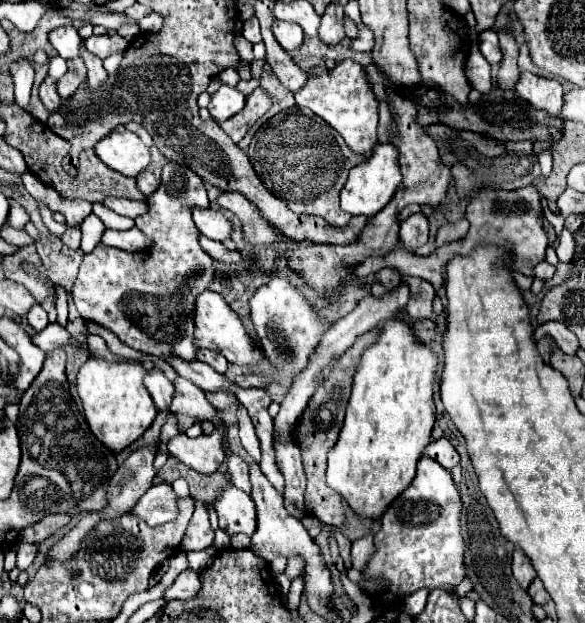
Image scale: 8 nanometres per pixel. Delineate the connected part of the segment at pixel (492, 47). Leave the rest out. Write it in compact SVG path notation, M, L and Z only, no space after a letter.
M485 30L481 36L479 36L479 48L483 52L483 56L487 58L489 64L499 64L503 54L501 54L501 48L499 48L499 40L497 40L497 34L495 30Z

